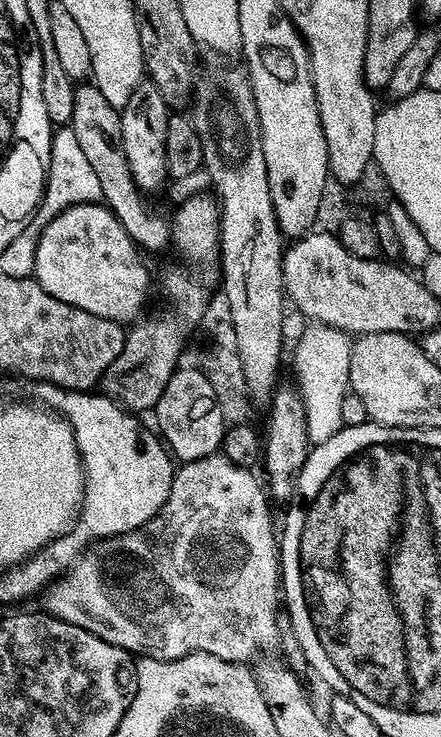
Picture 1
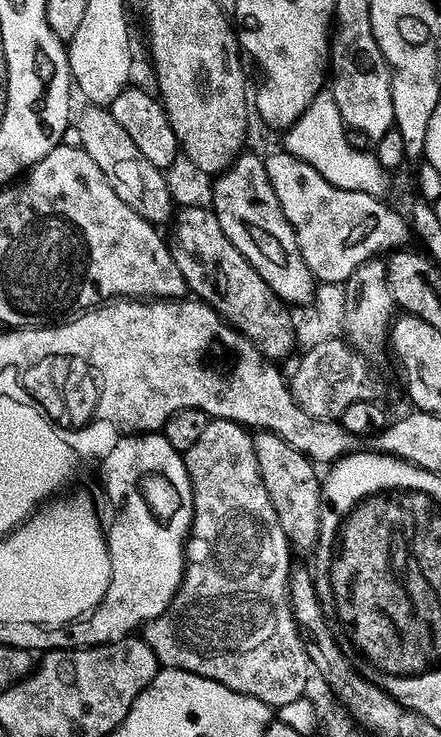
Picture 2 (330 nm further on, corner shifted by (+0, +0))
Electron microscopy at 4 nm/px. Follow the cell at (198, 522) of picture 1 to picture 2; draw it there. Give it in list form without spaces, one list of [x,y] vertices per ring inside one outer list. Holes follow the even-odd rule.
[[[215,418],[209,419],[208,425],[206,426],[206,431],[198,437],[198,442],[194,442],[194,446],[190,446],[188,452],[183,453],[184,465],[188,471],[188,477],[192,483],[192,526],[191,531],[188,534],[188,539],[184,545],[184,577],[180,583],[180,588],[174,594],[174,598],[168,603],[168,608],[162,614],[158,614],[153,620],[149,621],[142,628],[142,638],[150,646],[150,650],[154,650],[157,661],[163,667],[166,668],[181,668],[187,672],[193,672],[198,674],[202,678],[210,678],[214,682],[222,682],[222,686],[230,686],[230,690],[238,690],[242,694],[250,694],[254,698],[258,698],[262,702],[266,702],[272,707],[273,710],[285,706],[288,702],[294,702],[295,699],[302,697],[304,691],[304,680],[305,680],[305,661],[308,659],[306,654],[306,646],[304,645],[304,637],[300,634],[300,627],[296,625],[296,619],[292,613],[292,604],[288,600],[288,574],[290,569],[293,567],[294,561],[288,557],[288,552],[290,553],[290,545],[286,534],[282,530],[282,522],[278,522],[278,514],[274,514],[274,506],[270,502],[270,494],[266,494],[266,486],[262,482],[262,474],[258,470],[258,458],[254,454],[254,446],[252,445],[252,436],[250,435],[249,429],[245,428],[243,424],[236,424],[233,420],[218,420]]]

